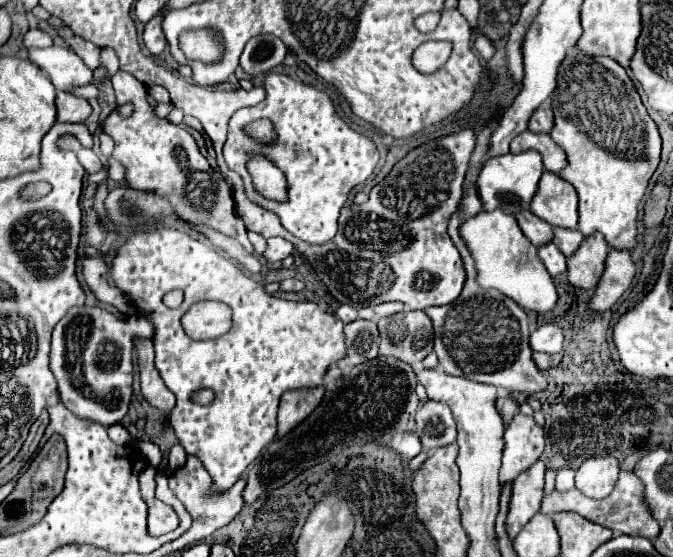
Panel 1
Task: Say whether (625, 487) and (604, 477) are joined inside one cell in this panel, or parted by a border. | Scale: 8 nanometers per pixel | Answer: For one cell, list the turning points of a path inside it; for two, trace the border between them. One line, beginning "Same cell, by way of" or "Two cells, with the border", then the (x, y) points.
Two cells, with the border (575, 487), (578, 487), (590, 498), (606, 498), (614, 490), (621, 470)

